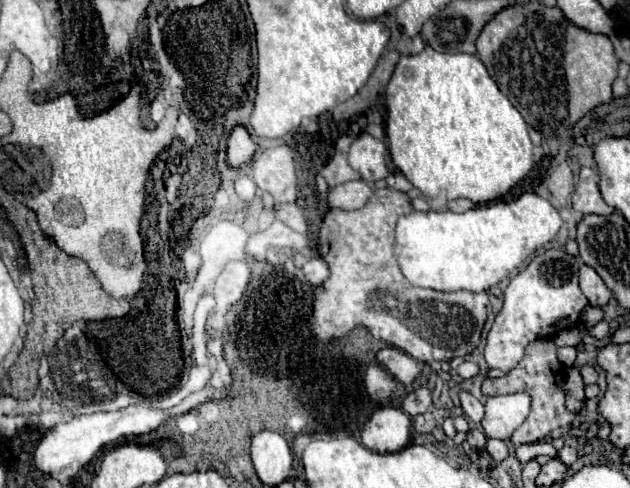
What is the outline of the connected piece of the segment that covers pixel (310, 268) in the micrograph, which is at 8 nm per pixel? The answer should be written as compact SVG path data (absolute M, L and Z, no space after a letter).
M312 257L304 267L302 267L306 279L312 283L312 285L322 285L328 275L330 275L330 269L326 265L326 261L322 257Z

